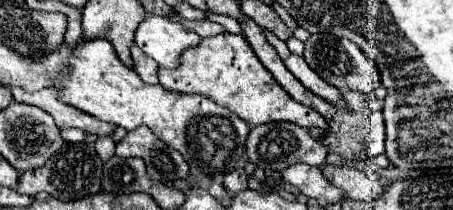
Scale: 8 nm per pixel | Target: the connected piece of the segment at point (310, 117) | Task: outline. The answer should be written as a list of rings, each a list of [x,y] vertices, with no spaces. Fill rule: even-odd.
[[[224,32],[218,36],[202,38],[202,44],[196,44],[182,52],[178,68],[158,68],[158,78],[166,90],[206,94],[208,98],[214,98],[214,102],[234,110],[234,114],[242,116],[242,120],[246,120],[250,126],[284,120],[294,122],[302,128],[326,128],[326,120],[314,108],[302,106],[284,92],[284,88],[262,66],[244,36]]]

